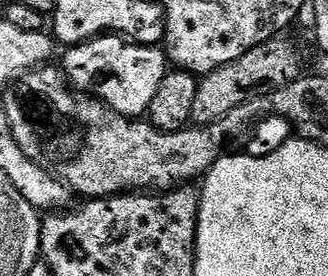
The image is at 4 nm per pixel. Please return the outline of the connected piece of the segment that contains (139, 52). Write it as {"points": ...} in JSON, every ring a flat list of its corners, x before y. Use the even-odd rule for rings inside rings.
{"points":[[106,34,68,49,63,63,65,79,76,91,101,100,114,112,130,118,141,118,148,113,151,98,159,90,167,71,165,56,160,47,152,44,135,44,120,36]]}

